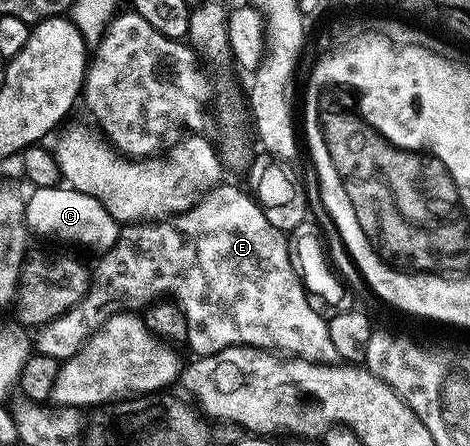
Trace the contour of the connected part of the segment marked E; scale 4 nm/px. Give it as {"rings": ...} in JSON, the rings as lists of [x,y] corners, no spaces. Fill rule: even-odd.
{"rings":[[[219,184],[214,190],[210,190],[209,193],[188,212],[175,214],[174,217],[169,220],[123,225],[120,230],[120,236],[116,240],[116,244],[113,248],[107,250],[105,254],[97,259],[98,267],[96,265],[93,267],[89,292],[68,312],[56,316],[56,320],[52,320],[44,326],[37,327],[37,353],[43,354],[44,356],[52,356],[57,362],[63,363],[67,358],[76,356],[76,352],[80,352],[80,348],[83,344],[85,344],[113,314],[142,312],[153,306],[155,302],[169,296],[174,305],[181,310],[182,316],[186,321],[186,337],[188,339],[188,347],[190,346],[192,352],[191,355],[201,356],[203,354],[215,354],[229,346],[251,346],[257,350],[277,352],[282,356],[303,358],[306,362],[323,362],[325,366],[335,365],[335,363],[339,361],[339,357],[335,346],[332,344],[332,336],[328,336],[328,328],[326,327],[327,319],[323,317],[323,315],[318,314],[316,308],[312,308],[312,304],[308,304],[306,290],[302,287],[302,281],[298,279],[297,272],[292,268],[290,244],[287,235],[283,233],[283,231],[272,228],[272,224],[268,224],[268,220],[264,216],[262,209],[258,207],[257,202],[254,201],[253,197],[251,197],[243,187],[242,191],[238,186],[226,185],[227,184]]]}

